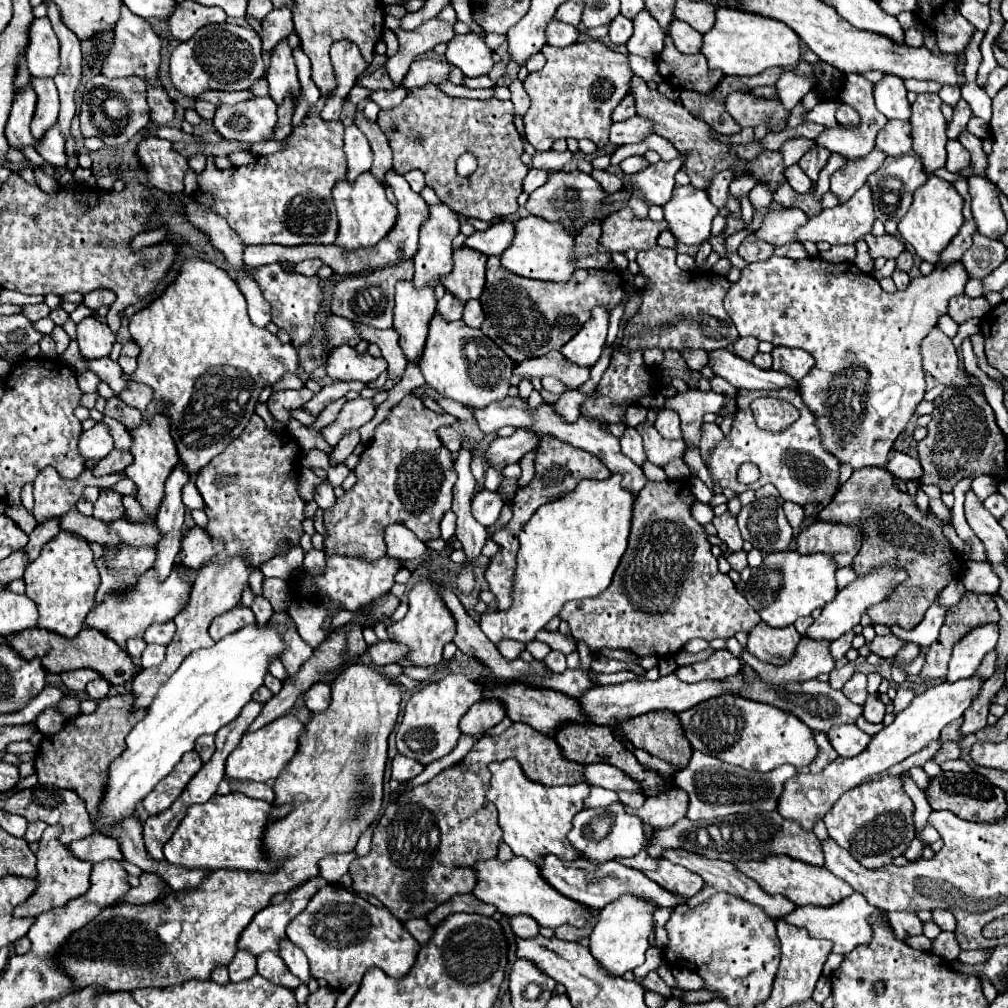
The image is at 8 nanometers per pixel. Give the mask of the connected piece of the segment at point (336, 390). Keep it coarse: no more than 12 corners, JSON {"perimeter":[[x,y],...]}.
{"perimeter":[[360,381],[322,387],[302,409],[318,415],[328,403],[362,391]]}

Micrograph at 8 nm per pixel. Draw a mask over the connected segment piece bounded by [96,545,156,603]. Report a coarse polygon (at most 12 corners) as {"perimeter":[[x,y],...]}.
{"perimeter":[[104,547],[96,603],[152,567],[156,549]]}

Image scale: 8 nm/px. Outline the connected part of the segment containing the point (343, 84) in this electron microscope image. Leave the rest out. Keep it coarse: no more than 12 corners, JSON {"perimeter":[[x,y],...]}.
{"perimeter":[[352,41],[330,49],[336,91],[320,111],[338,119],[342,101],[368,63]]}

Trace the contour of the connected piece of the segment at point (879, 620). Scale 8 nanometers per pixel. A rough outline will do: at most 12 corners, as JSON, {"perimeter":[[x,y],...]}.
{"perimeter":[[882,467],[854,471],[816,521],[860,529],[850,565],[908,571],[872,625],[922,621],[962,571],[942,521]]}

